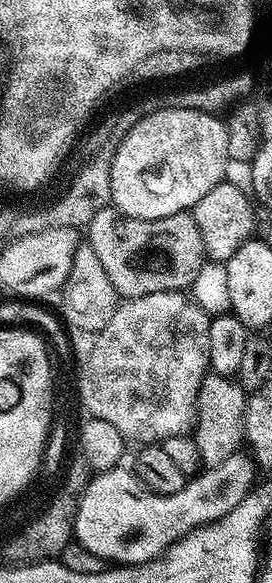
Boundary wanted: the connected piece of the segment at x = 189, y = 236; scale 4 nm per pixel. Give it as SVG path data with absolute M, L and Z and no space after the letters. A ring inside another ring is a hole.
M178 212L174 216L153 220L153 226L149 220L147 230L149 230L147 240L143 240L141 244L151 246L151 260L147 256L149 248L135 250L127 242L115 242L117 248L111 242L109 244L101 242L101 246L97 244L97 250L93 250L97 262L101 262L101 270L105 270L105 274L109 274L109 282L113 282L113 290L117 290L117 294L121 298L132 300L141 298L145 294L181 292L190 289L205 263L203 247L199 241L199 231L195 226L195 221L187 212ZM107 246L113 246L113 248L109 248L109 252L107 252ZM119 246L123 246L123 248L119 248ZM117 250L121 254L111 256L111 252L117 252Z

